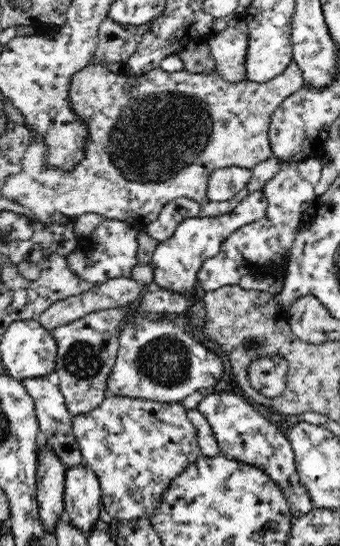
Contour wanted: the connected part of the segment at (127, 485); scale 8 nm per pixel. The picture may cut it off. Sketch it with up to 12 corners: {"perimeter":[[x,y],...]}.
{"perimeter":[[178,402],[73,417],[106,519],[154,515],[202,454]]}

